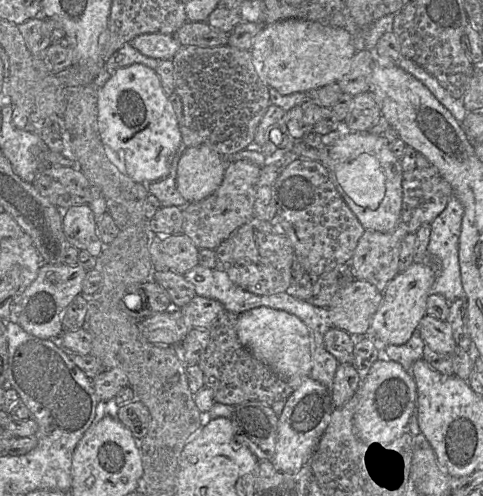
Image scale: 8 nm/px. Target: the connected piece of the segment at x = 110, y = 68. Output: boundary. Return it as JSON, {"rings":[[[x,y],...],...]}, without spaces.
{"rings":[[[126,43],[110,56],[93,84],[98,90],[119,68],[132,64],[143,64],[156,71],[159,63],[160,60],[147,57],[132,47],[130,43]]]}

